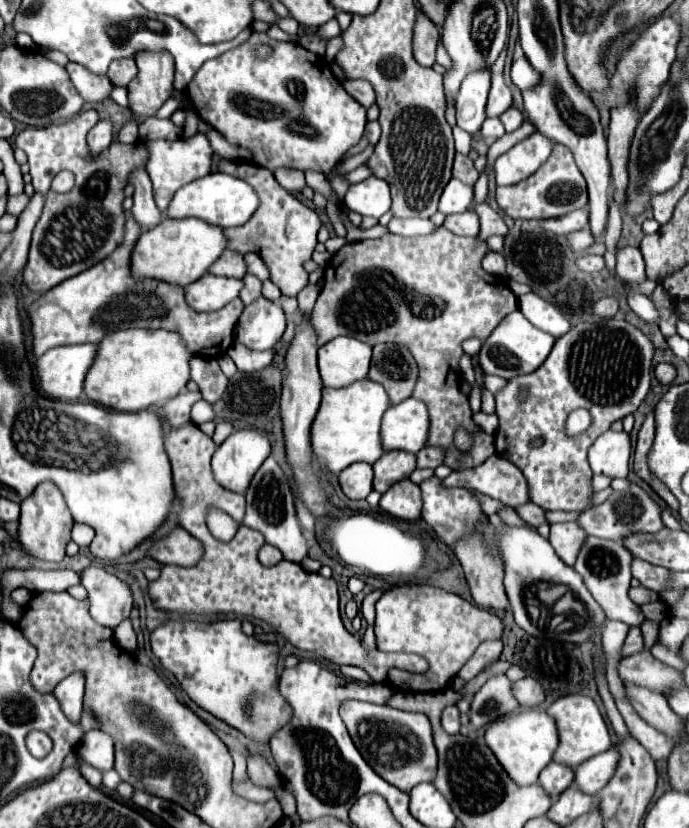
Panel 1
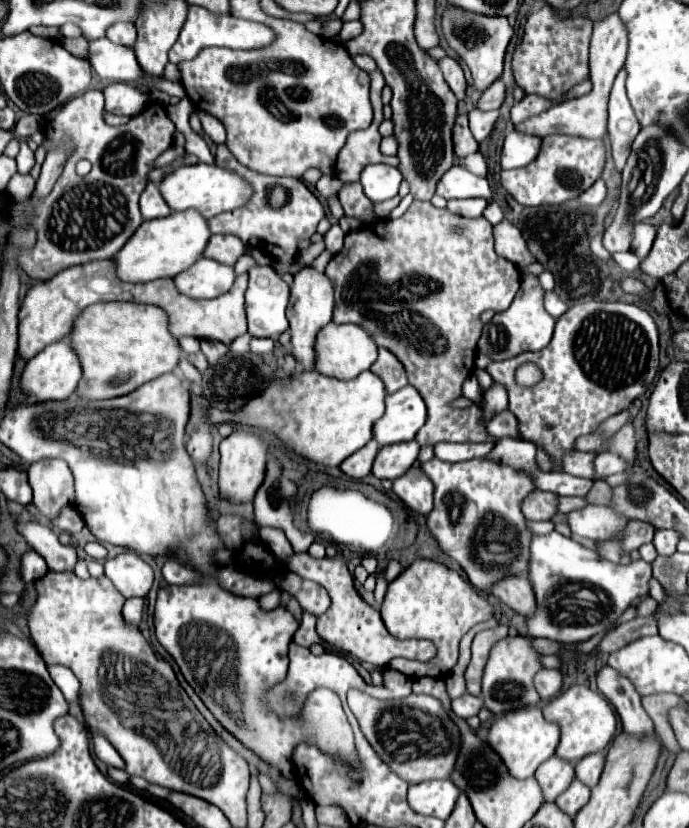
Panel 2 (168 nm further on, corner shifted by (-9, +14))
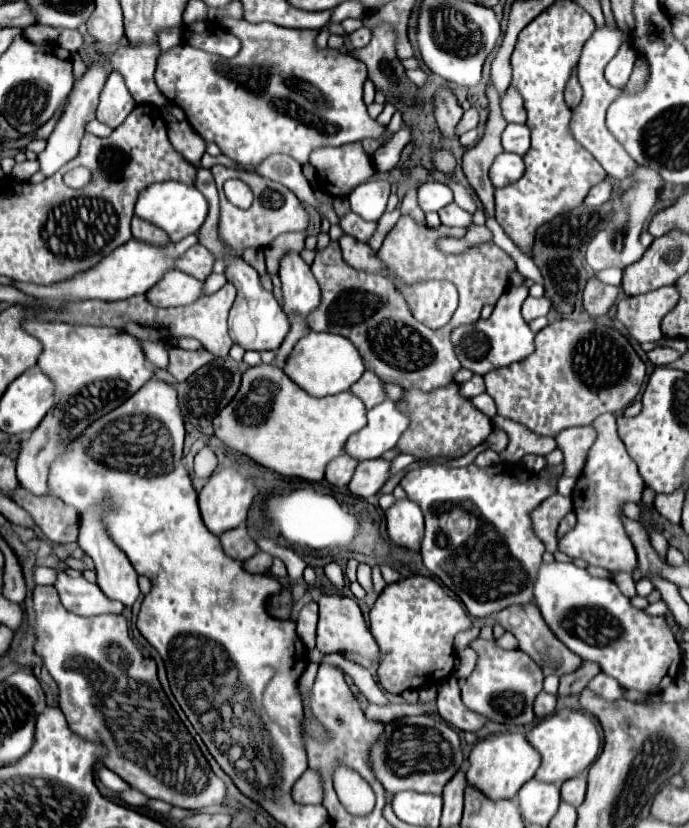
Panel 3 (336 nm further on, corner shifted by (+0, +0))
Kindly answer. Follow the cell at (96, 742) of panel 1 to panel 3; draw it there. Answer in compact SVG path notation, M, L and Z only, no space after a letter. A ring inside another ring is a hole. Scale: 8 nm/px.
M101 766L97 774L99 774L99 780L101 780L107 788L111 788L111 790L115 790L115 792L123 792L123 790L129 790L129 788L131 788L123 778L119 778L115 772L111 772L111 770L105 768L105 766Z

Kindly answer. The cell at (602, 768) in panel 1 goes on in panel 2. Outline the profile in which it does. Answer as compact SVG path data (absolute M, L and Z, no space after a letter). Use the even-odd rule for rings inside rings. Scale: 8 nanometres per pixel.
M604 752L588 754L580 762L576 762L576 778L592 788L600 780L604 764L606 764L606 754Z

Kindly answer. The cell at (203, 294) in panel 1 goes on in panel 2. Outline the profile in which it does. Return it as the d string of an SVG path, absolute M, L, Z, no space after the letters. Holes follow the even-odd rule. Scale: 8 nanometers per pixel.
M202 258L174 278L176 288L190 298L218 298L230 290L236 280L232 266Z

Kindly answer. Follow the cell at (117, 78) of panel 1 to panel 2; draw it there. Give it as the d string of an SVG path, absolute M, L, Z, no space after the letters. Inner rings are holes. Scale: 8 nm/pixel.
M114 24L106 38L114 44L120 44L120 46L128 46L128 48L134 48L134 42L136 42L136 28L134 24Z

